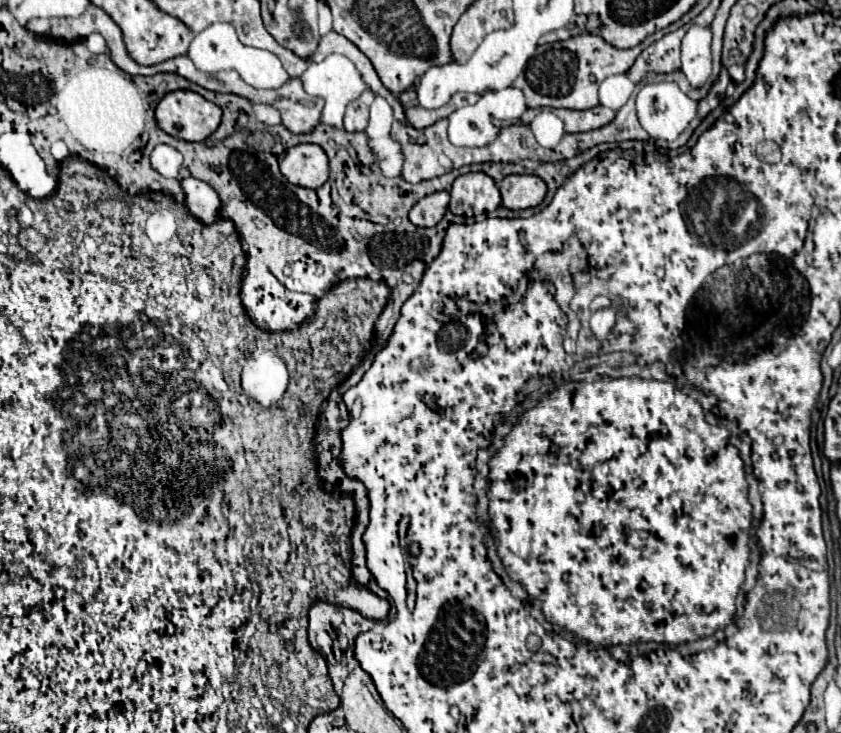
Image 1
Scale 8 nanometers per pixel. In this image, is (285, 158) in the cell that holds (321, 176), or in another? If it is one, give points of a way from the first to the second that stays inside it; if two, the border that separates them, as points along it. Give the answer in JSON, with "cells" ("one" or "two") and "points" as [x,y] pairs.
{"cells":"one","points":[[303,170]]}

